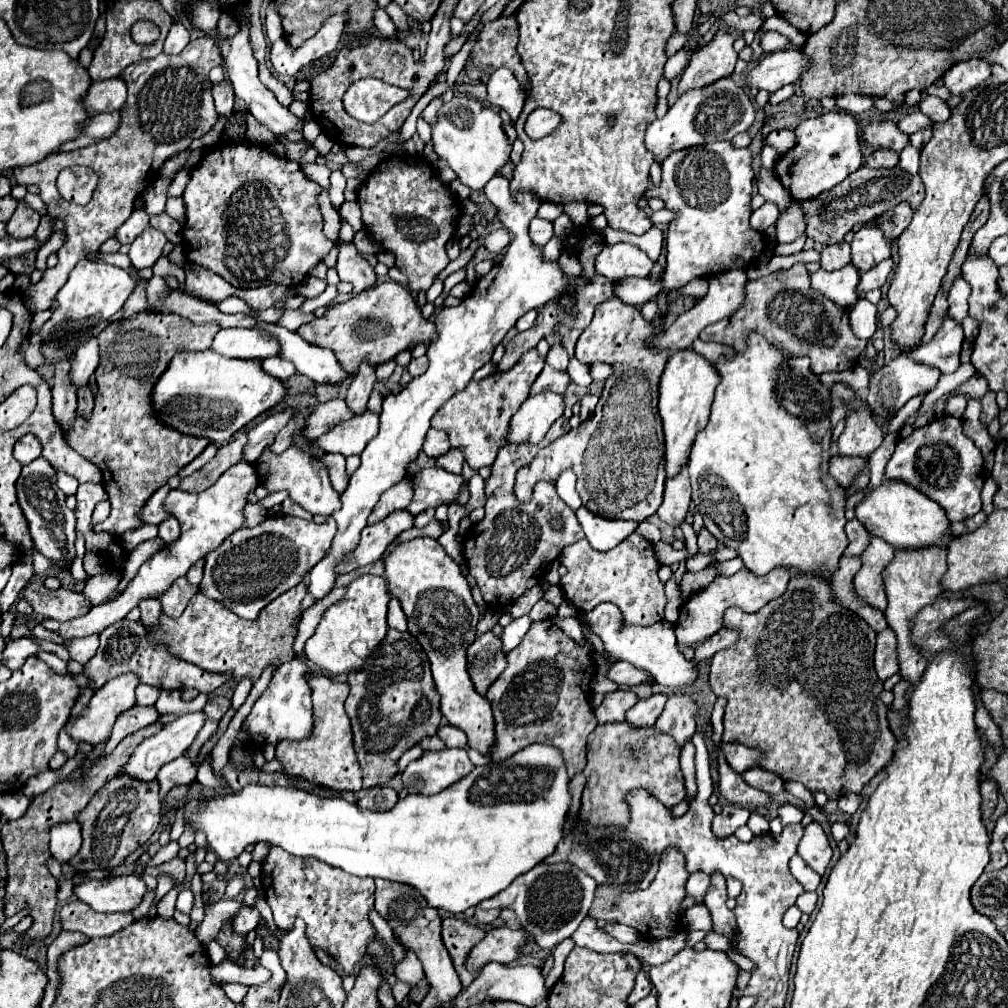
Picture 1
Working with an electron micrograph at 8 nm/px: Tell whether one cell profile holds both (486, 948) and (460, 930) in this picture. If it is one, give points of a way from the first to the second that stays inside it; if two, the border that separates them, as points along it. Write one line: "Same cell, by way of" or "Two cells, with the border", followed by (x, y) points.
Two cells, with the border (477, 975), (471, 975), (465, 969), (464, 964), (470, 950), (482, 940), (485, 933)

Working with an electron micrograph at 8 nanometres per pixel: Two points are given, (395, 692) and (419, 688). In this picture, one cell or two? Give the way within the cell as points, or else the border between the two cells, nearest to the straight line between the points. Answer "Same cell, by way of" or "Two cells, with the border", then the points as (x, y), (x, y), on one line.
Same cell, by way of (402, 690)

